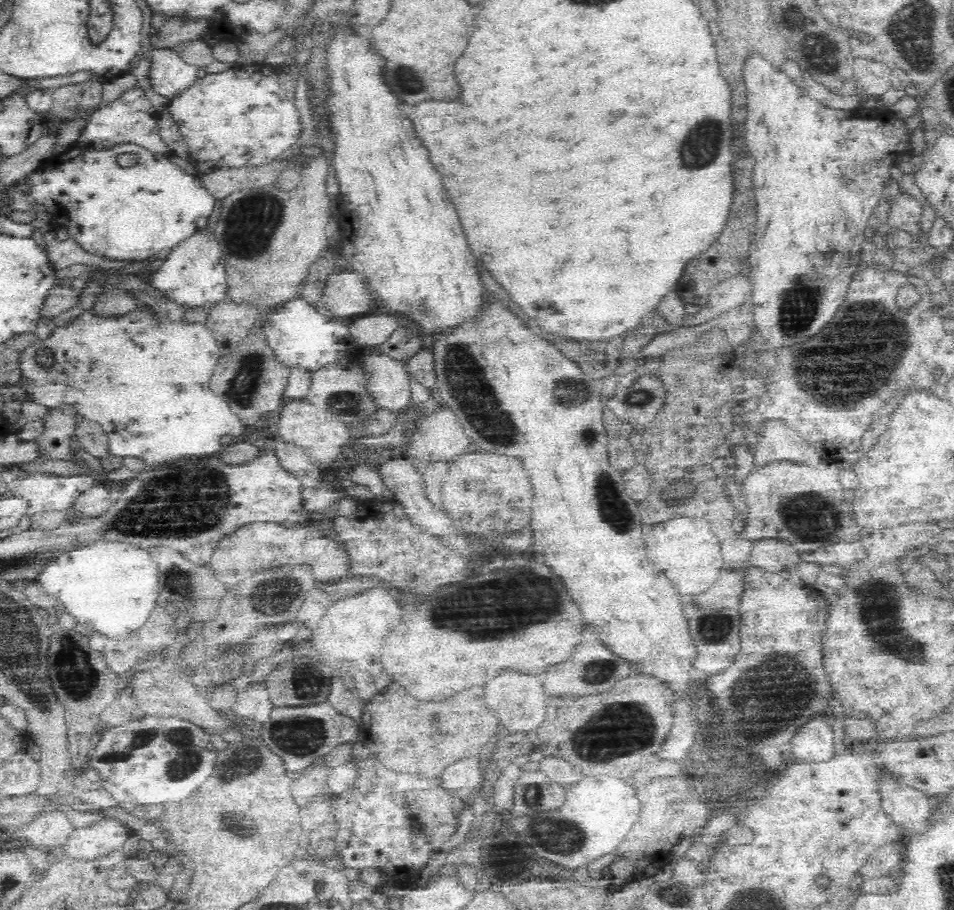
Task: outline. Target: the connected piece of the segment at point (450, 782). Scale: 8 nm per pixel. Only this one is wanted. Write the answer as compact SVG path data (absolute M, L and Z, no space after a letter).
M464 758L448 766L440 776L440 786L448 790L452 796L468 798L474 788L478 789L482 780L478 772L478 758Z

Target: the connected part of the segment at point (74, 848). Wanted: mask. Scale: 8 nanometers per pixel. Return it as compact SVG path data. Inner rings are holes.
M108 818L88 828L74 830L68 836L68 844L62 846L62 852L72 860L94 860L120 848L128 836L128 830L118 820Z

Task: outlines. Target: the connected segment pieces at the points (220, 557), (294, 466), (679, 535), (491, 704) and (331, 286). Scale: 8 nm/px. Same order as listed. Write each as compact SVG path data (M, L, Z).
M256 522L240 526L234 534L224 536L218 546L214 546L214 554L210 558L210 568L214 570L216 578L226 584L228 590L240 584L246 576L252 576L260 568L275 567L278 564L305 564L312 566L314 577L321 585L328 580L334 581L348 574L348 562L346 562L346 551L334 540L322 538L316 530L292 526L284 528L282 524L274 522Z
M277 438L276 446L273 446L271 450L274 450L274 454L280 460L280 466L284 470L288 470L290 474L298 476L304 480L304 486L310 488L310 486L316 486L318 482L322 482L318 476L322 474L318 470L318 466L310 464L308 456L300 446L294 446L294 443L287 443L284 440Z
M680 516L654 526L644 526L644 544L648 558L666 574L678 594L702 594L718 580L722 568L720 546L704 518Z
M504 670L484 686L484 700L486 700L486 706L494 710L496 718L510 732L528 732L532 728L538 728L546 718L546 696L538 676Z
M350 268L340 274L332 272L328 275L321 300L338 318L356 314L364 316L372 307L370 302L374 302L372 292L364 286L364 278Z

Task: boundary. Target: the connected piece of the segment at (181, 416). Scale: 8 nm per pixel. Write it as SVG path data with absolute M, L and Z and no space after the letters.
M94 309L82 312L80 316L76 316L72 322L66 322L62 328L54 328L52 334L44 340L36 340L32 342L18 358L18 367L22 373L21 384L24 385L30 400L47 409L56 408L60 404L69 404L76 408L78 414L82 414L85 419L96 421L106 433L107 443L109 446L109 454L114 456L142 458L148 469L154 464L164 464L164 462L174 462L176 458L182 456L204 456L204 454L214 454L220 452L222 448L222 436L233 436L234 439L244 432L244 425L239 418L232 412L229 405L222 400L220 396L216 396L210 388L210 378L214 375L216 364L220 356L220 348L214 334L206 328L204 322L184 322L184 320L176 320L176 322L162 322L156 318L156 313L152 310L135 310L132 309L126 314L104 316L94 312Z

